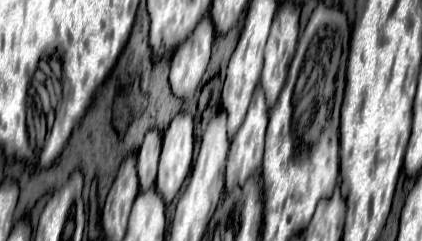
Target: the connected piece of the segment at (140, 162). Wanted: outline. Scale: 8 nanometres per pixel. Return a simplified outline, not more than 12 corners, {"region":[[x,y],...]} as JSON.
{"region":[[151,128],[137,152],[141,190],[155,184],[161,132]]}

